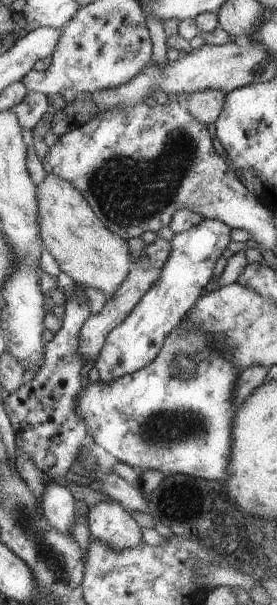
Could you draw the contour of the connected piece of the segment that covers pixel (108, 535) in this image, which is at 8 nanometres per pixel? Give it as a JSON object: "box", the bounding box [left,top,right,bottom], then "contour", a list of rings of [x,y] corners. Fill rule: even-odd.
{"box":[87,500,142,549],"contour":[[[117,500],[101,502],[87,514],[92,541],[113,545],[114,549],[133,547],[142,542],[142,529]]]}

